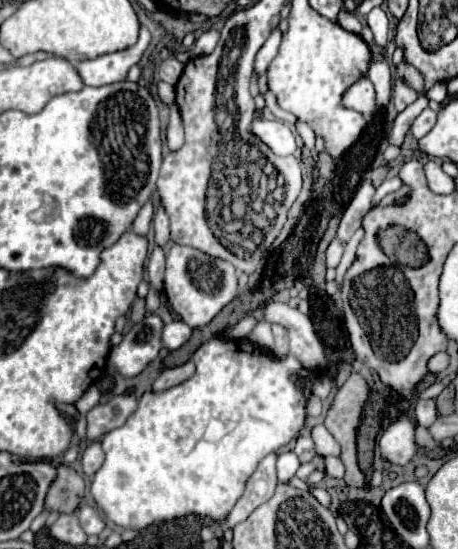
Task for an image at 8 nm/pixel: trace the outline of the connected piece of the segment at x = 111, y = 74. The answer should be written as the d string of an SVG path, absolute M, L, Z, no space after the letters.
M142 26L138 42L134 46L130 46L128 50L122 52L114 52L114 54L104 54L98 56L94 60L84 60L76 64L76 70L82 78L82 82L86 86L106 86L106 84L114 84L126 78L130 66L138 64L144 50L150 44L150 32L146 26Z

